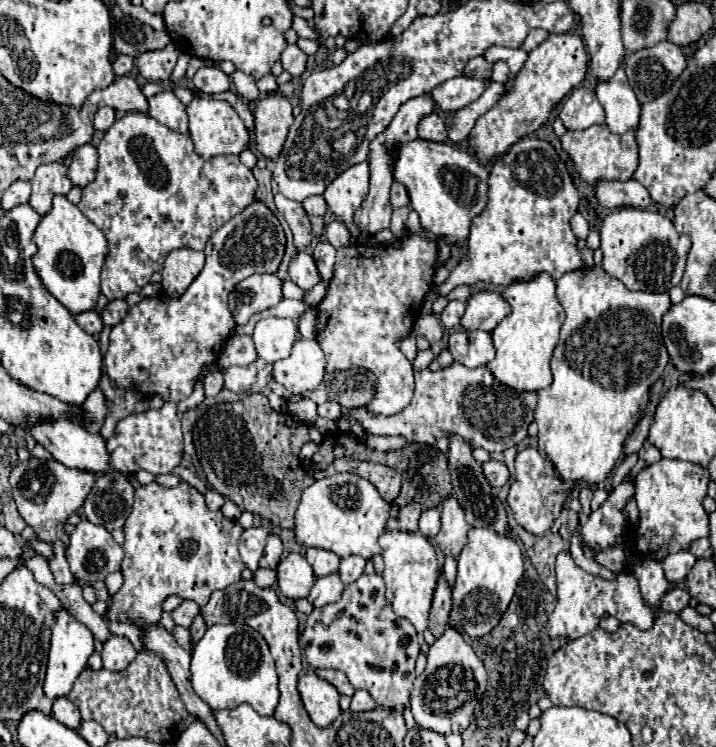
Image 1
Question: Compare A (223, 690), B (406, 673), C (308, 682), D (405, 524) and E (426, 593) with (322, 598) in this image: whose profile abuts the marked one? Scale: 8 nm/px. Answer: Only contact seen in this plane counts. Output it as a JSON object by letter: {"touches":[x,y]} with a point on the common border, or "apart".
{"A":"apart","B":{"touches":[333,601]},"C":"apart","D":"apart","E":"apart"}

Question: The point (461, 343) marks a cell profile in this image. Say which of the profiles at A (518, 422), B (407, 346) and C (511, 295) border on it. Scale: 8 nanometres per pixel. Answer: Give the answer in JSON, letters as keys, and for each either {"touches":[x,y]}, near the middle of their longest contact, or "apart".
{"A":{"touches":[468,366]},"B":"apart","C":{"touches":[493,348]}}

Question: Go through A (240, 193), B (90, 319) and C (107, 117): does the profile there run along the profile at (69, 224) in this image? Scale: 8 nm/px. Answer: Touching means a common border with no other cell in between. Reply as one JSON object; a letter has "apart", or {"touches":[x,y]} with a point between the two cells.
{"A":{"touches":[105,238]},"B":{"touches":[83,311]},"C":"apart"}

